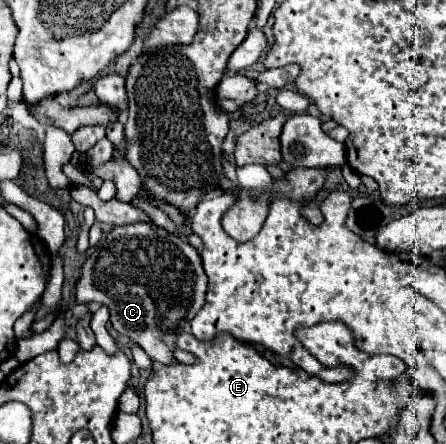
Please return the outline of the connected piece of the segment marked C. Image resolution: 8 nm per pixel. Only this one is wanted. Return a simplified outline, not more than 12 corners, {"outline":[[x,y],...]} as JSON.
{"outline":[[152,223],[88,253],[76,301],[106,305],[154,363],[202,309],[202,259]]}

